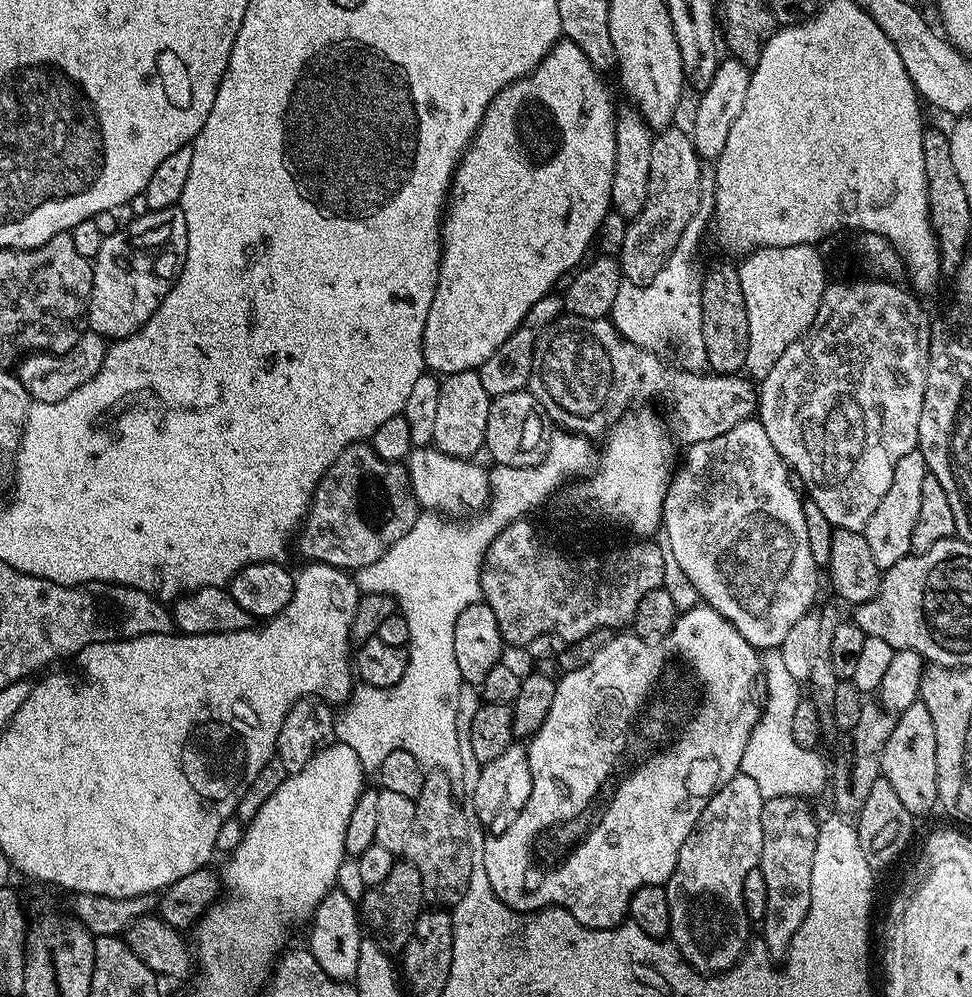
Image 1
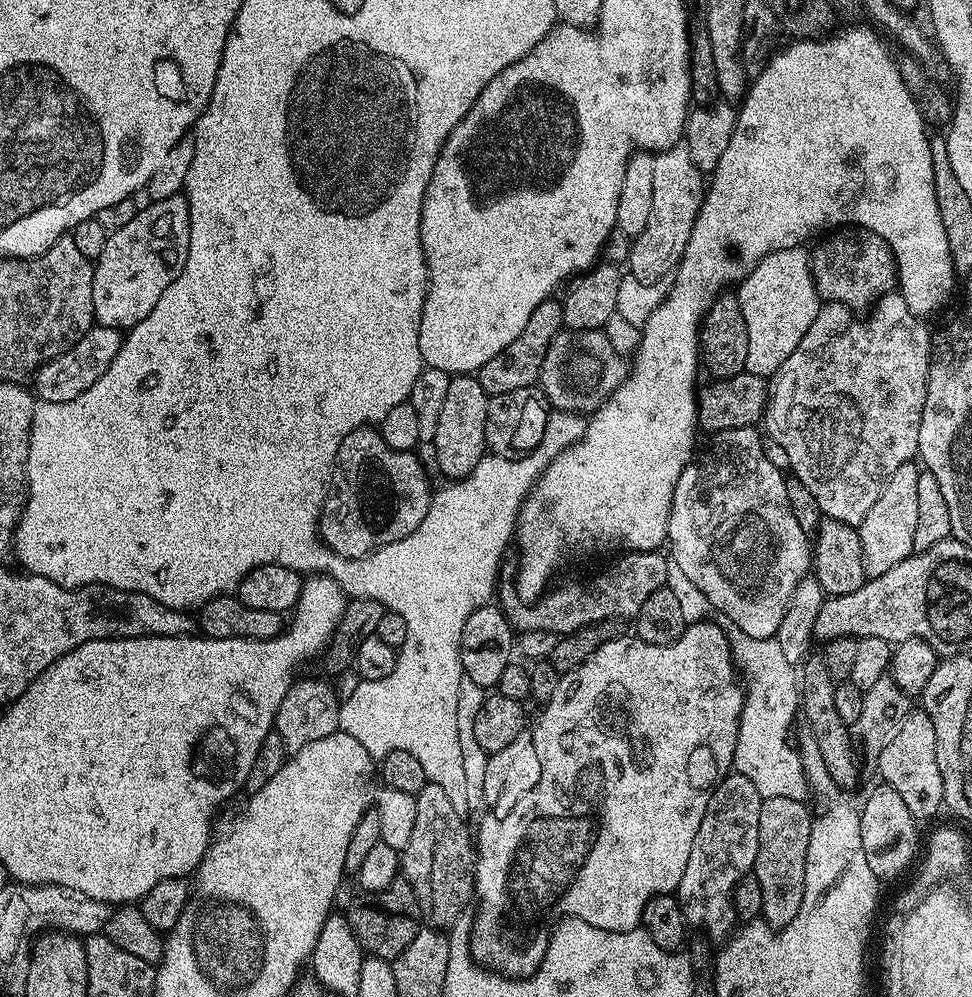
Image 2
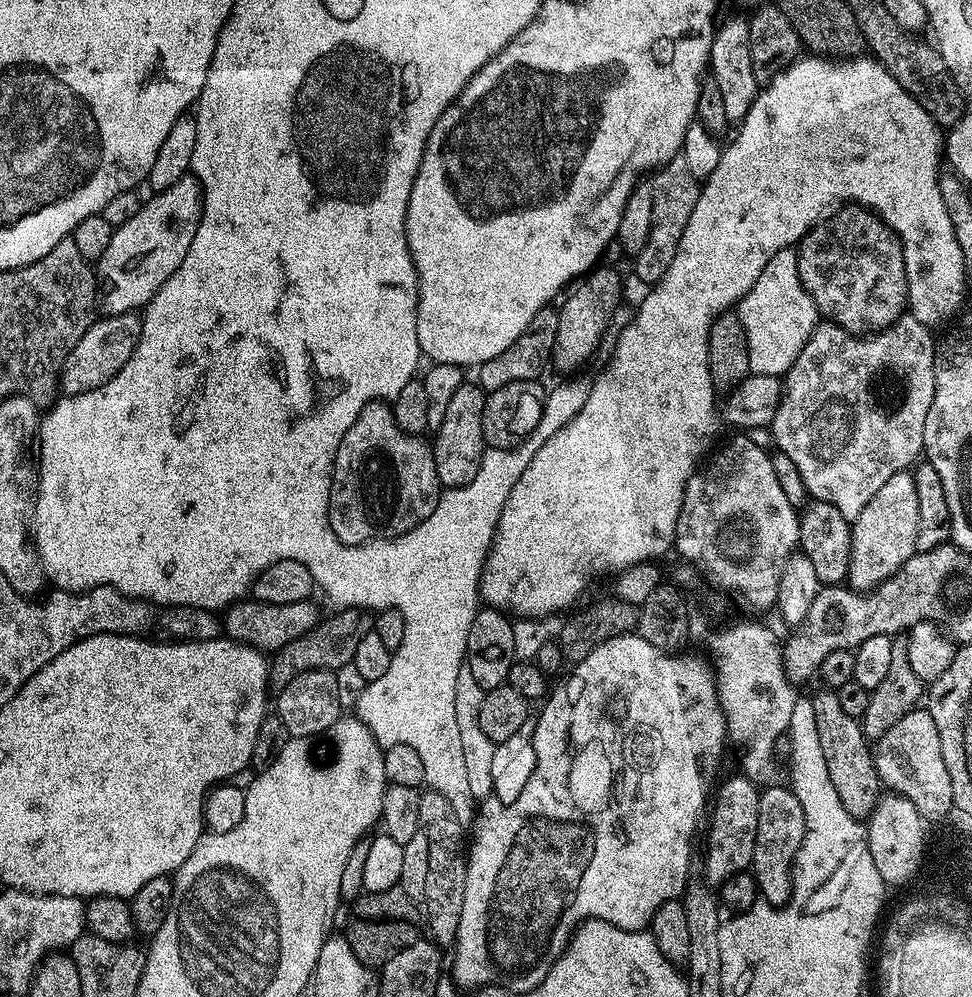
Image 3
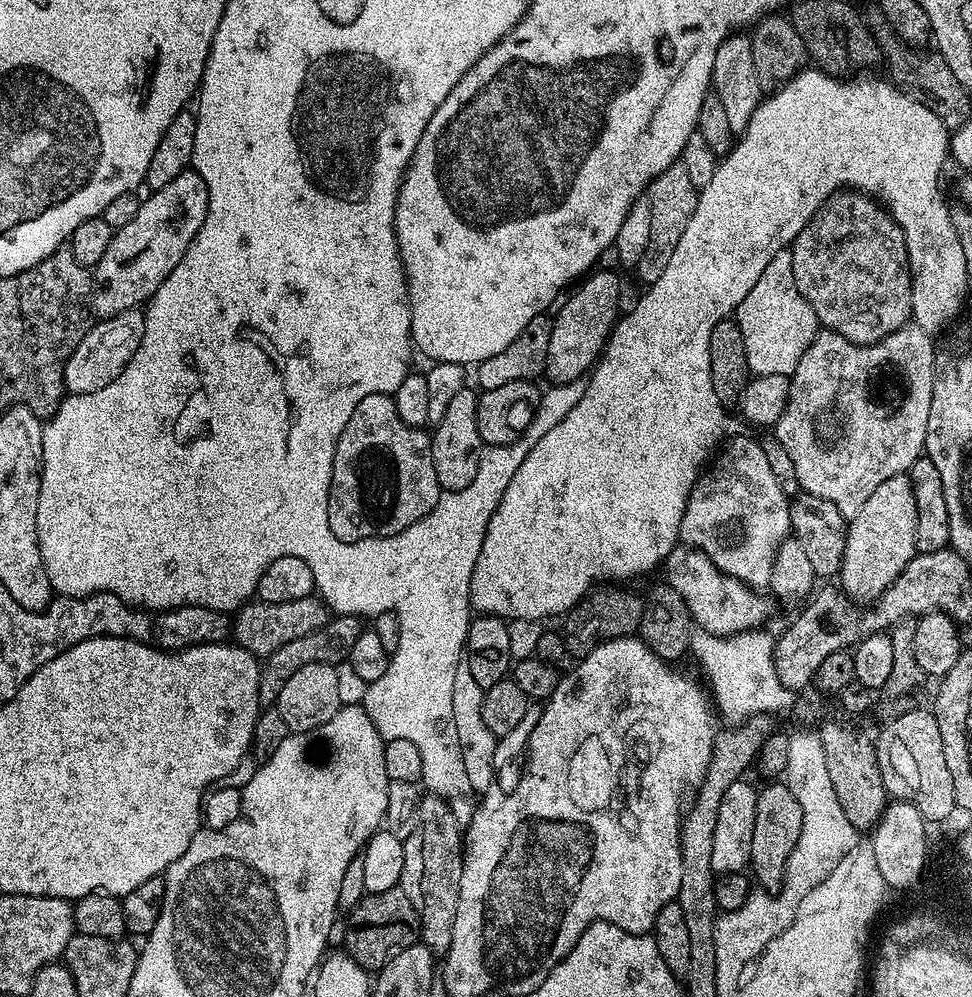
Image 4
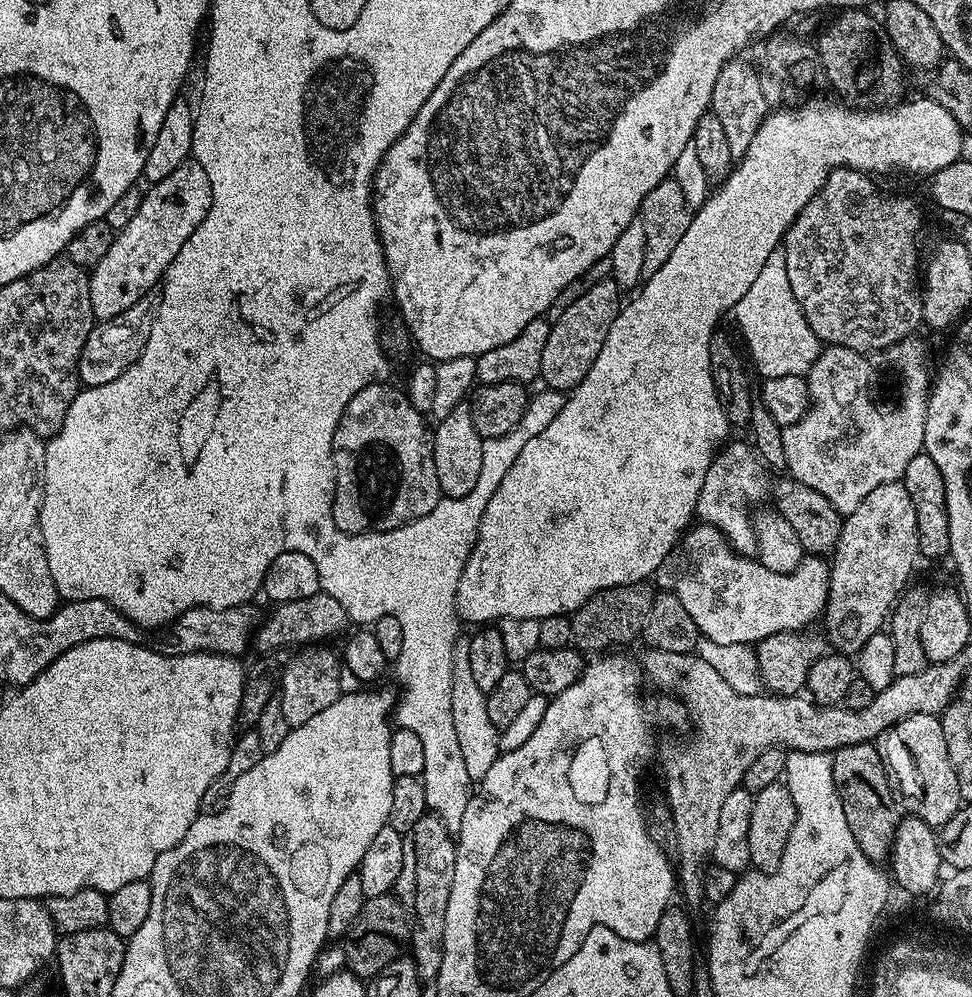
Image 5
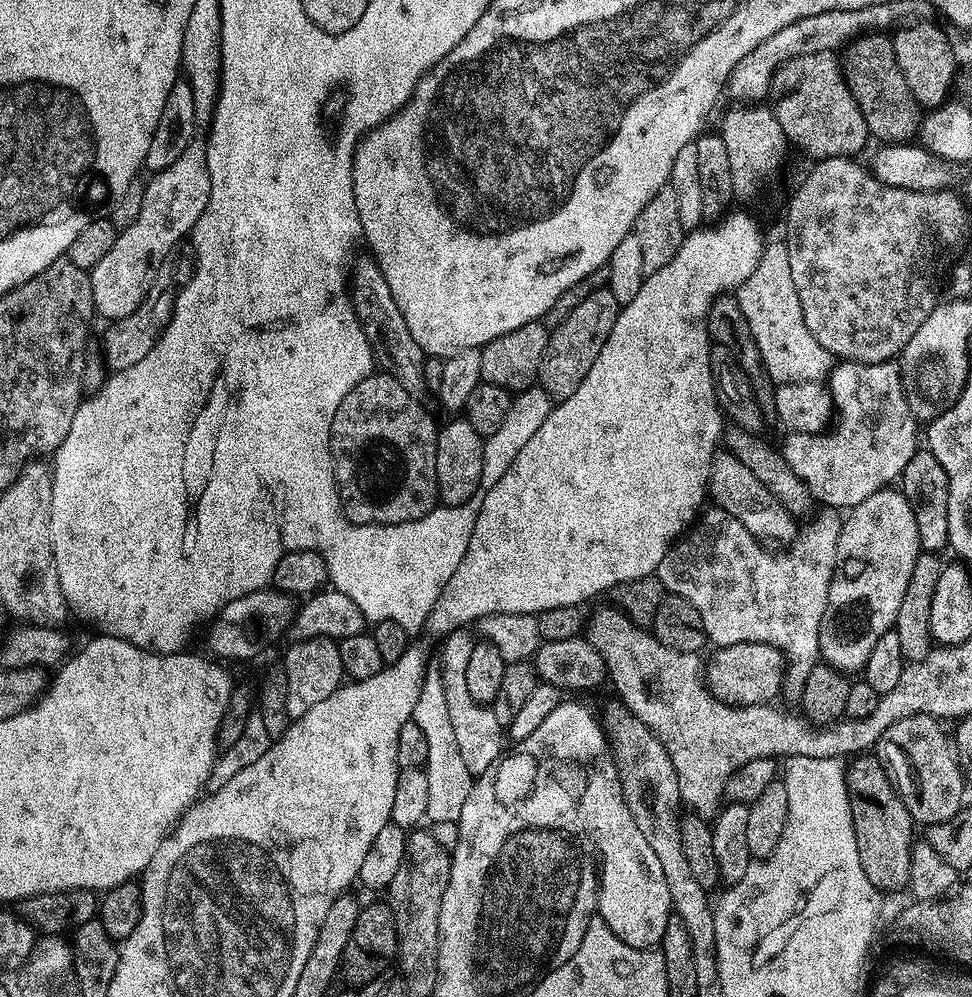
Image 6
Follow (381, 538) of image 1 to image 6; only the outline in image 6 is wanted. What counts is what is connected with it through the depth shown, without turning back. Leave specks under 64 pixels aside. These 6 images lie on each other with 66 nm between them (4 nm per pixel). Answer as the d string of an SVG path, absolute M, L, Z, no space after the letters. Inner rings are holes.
M381 370L377 374L369 374L358 382L342 398L342 402L336 405L336 413L328 426L328 446L330 449L330 459L336 471L336 491L338 493L339 507L344 509L345 521L349 524L374 524L383 526L385 524L397 524L398 522L410 522L422 518L427 512L431 512L438 504L438 493L436 490L436 434L438 424L432 421L432 416L420 405L421 401L417 397L406 394L402 386L398 386L396 379L387 371Z

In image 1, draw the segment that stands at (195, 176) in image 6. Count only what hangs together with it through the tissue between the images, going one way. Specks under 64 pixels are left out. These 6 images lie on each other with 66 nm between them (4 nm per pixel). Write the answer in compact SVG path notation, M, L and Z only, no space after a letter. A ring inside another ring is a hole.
M183 207L151 210L146 215L134 218L118 234L104 237L102 250L98 250L92 266L92 293L88 303L87 327L109 341L126 340L133 336L143 324L150 322L154 310L166 298L186 262L186 218Z

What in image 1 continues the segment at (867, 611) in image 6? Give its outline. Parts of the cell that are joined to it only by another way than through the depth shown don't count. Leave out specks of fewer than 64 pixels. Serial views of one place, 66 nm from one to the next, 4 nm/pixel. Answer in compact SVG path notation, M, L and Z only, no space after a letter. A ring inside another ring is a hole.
M919 450L903 456L898 466L894 466L894 482L890 482L890 490L886 490L882 502L878 502L878 510L874 510L870 522L866 522L864 537L874 553L874 562L878 562L882 570L894 566L894 562L912 552L914 522L918 522L918 509L922 506L922 481L929 474L928 464Z

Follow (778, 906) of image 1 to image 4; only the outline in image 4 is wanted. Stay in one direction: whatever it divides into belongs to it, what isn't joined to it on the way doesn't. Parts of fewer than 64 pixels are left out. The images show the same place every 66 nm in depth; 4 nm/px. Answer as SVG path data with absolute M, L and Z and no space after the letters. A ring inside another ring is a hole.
M787 783L766 784L764 789L761 787L756 793L754 839L750 841L750 872L763 891L775 894L784 885L790 854L794 854L794 846L798 846L798 834L802 834L802 806L798 806L798 798L794 798Z

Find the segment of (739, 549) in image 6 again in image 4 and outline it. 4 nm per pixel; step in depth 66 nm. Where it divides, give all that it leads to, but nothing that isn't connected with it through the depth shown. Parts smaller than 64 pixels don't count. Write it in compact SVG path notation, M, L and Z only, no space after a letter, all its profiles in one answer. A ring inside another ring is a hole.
M684 546L673 548L662 565L663 579L686 602L696 628L715 636L733 636L739 632L751 632L764 626L772 612L772 604L763 600L757 589L748 587L740 580L720 572L718 566L702 551L689 550Z

